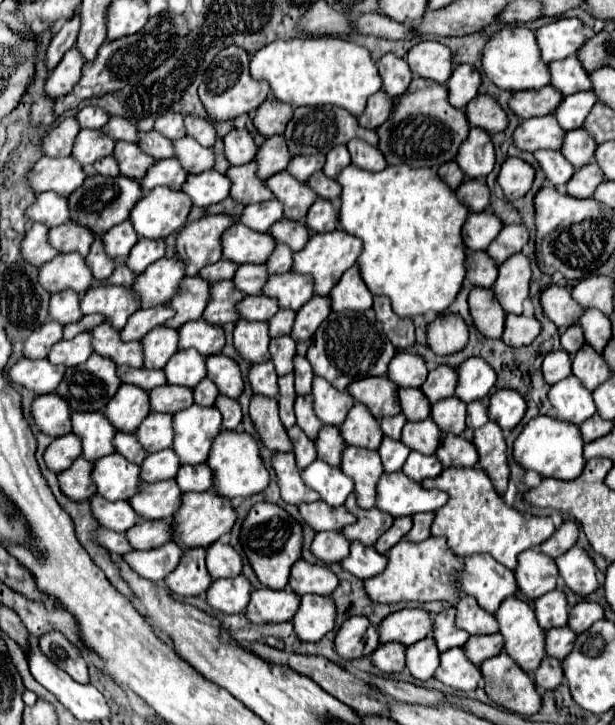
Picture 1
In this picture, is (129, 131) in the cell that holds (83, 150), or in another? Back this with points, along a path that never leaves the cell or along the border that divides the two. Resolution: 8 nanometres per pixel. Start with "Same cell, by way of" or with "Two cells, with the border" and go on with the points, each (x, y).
Two cells, with the border (101, 129), (105, 134), (108, 134), (111, 138), (114, 138), (117, 141)

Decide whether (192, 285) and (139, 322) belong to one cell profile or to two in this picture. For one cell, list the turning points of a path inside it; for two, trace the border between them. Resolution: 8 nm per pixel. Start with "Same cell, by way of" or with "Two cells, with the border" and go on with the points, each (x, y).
Two cells, with the border (166, 325), (166, 323), (176, 314), (175, 309), (171, 305), (168, 305)

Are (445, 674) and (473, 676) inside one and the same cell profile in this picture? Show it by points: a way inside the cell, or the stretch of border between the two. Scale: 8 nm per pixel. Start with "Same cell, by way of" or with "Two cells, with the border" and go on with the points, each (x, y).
Same cell, by way of (449, 678)

